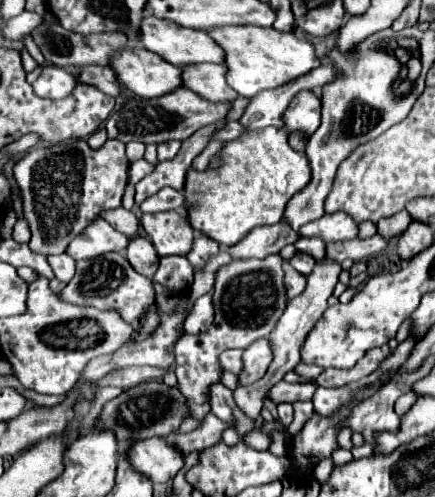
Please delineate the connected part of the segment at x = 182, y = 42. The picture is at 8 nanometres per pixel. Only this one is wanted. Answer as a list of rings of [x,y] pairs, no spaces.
[[[146,16],[142,20],[142,40],[140,44],[166,58],[166,62],[174,62],[174,66],[190,66],[190,64],[200,64],[200,62],[214,62],[214,64],[224,64],[224,50],[202,30],[190,30],[184,26],[178,26],[174,22],[162,22],[154,16]]]

